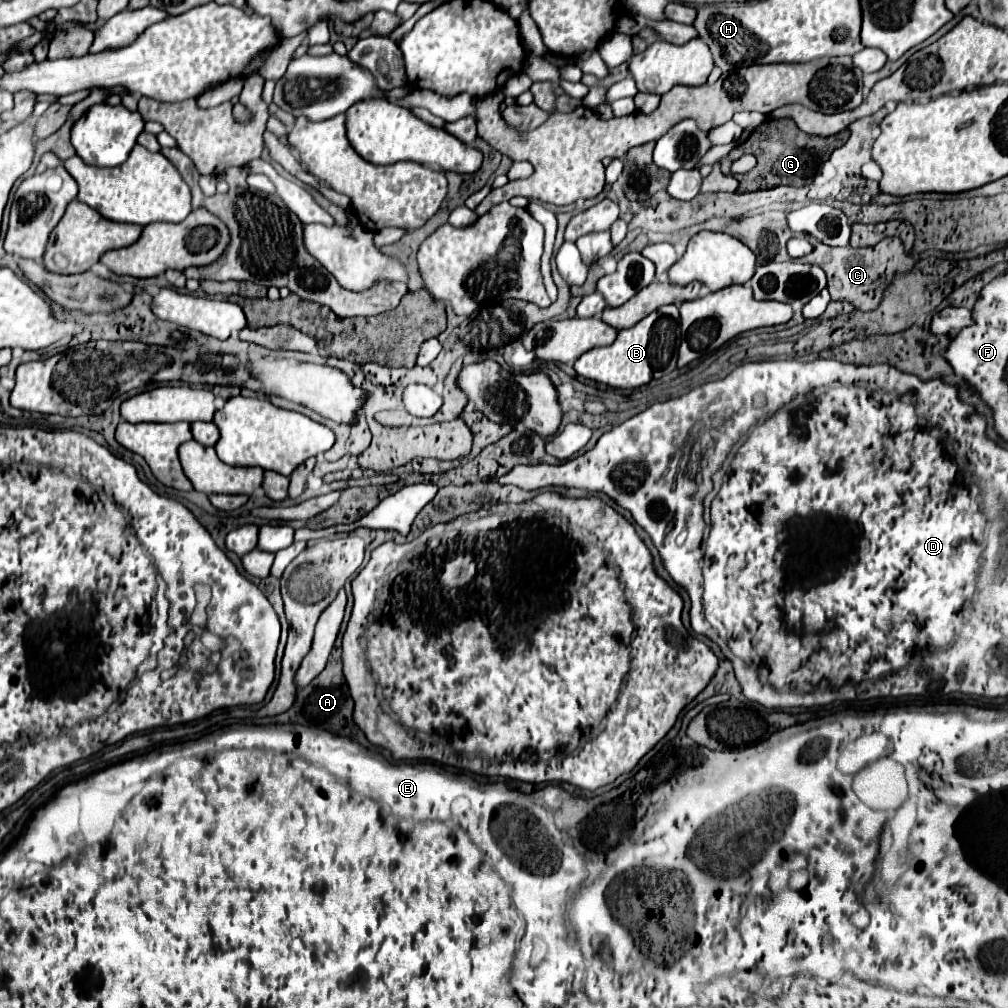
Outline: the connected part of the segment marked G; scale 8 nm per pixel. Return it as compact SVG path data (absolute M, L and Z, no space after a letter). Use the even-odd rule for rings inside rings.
M768 119L762 125L758 125L758 129L748 137L746 143L734 147L722 159L722 173L730 175L730 165L742 155L752 153L758 159L758 163L752 171L738 175L738 183L740 183L738 191L758 191L762 187L778 187L778 185L806 185L814 179L818 167L828 161L830 153L838 149L848 135L850 131L844 129L834 137L814 137L814 135L802 133L792 119Z

